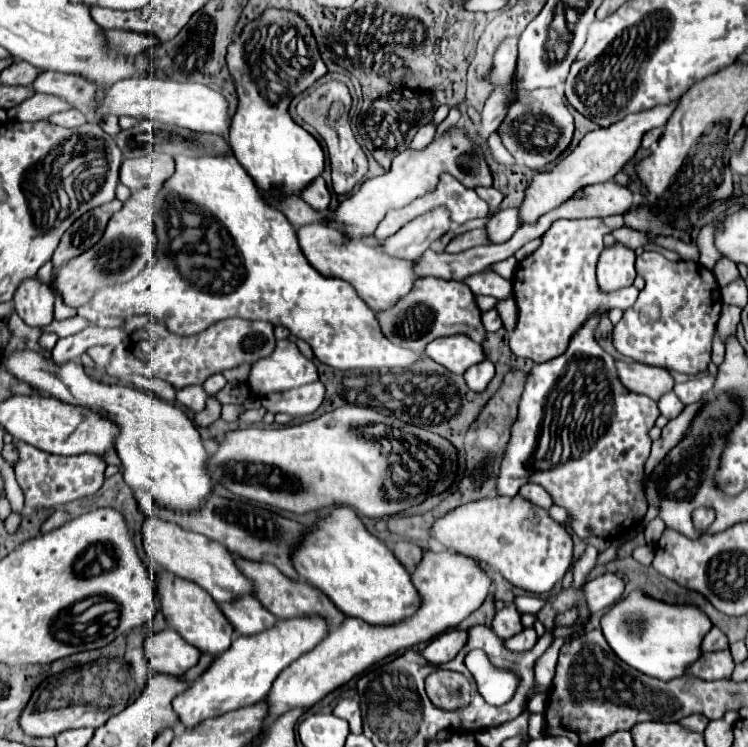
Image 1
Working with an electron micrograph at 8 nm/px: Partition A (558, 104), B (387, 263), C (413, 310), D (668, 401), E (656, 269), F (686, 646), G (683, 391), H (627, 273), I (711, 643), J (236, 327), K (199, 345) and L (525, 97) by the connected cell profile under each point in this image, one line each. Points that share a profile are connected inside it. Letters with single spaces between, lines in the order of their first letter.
A L
B
C
D
E
F
G
H
I
J K

